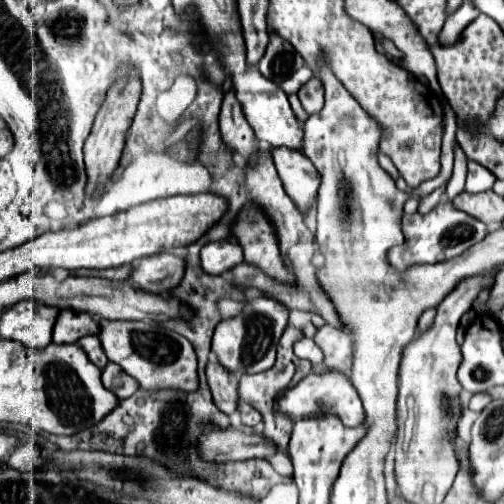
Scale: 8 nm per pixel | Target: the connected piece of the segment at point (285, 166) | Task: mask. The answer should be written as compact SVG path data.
M271 148L271 154L289 198L297 204L301 214L307 216L313 208L317 188L321 184L321 174L313 166L313 162L301 152L291 152L287 148Z

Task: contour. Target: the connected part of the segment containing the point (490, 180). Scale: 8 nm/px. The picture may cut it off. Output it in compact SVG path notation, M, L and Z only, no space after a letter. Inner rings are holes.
M467 160L467 178L465 182L465 192L477 194L477 192L487 192L495 184L495 176L481 164Z

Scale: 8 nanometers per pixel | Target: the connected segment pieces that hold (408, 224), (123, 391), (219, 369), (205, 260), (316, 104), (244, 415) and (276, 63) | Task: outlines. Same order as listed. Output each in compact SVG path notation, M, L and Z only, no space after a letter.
M451 202L437 204L427 214L419 214L419 212L417 214L403 214L401 230L403 230L405 242L401 246L393 246L389 250L389 264L393 264L393 268L397 268L401 272L405 272L405 268L411 268L415 264L437 264L437 262L445 262L449 258L455 258L471 244L481 242L487 234L487 228L483 222L457 210Z
M109 362L101 374L101 380L103 380L103 386L107 390L111 390L115 396L119 396L119 400L123 398L129 398L133 396L133 392L137 392L139 384L137 380L133 380L129 374L125 374L117 364Z
M221 364L207 366L207 382L213 392L213 402L225 414L235 414L239 400L237 400L237 378Z
M209 242L201 250L201 266L209 274L223 274L243 262L243 252L233 242Z
M313 76L309 82L305 82L297 92L303 108L307 114L315 114L323 108L323 84L317 76Z
M241 404L239 406L239 414L241 414L241 422L245 426L251 426L251 428L259 428L261 426L261 414L257 410L253 410L251 404Z
M271 32L267 52L257 66L259 72L265 78L273 80L275 84L281 84L301 66L303 66L303 58L297 52L293 52L293 46L287 40L281 40L281 36L277 36L275 32Z

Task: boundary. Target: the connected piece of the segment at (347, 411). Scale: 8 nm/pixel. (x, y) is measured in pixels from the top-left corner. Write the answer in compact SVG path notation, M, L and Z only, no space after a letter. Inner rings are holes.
M333 370L311 372L309 376L305 376L295 388L289 388L279 398L279 408L283 414L289 414L293 420L323 414L323 412L341 416L341 422L345 426L361 426L361 420L365 420L365 412L361 408L361 398L357 396L357 390L349 384L347 374L333 372Z

